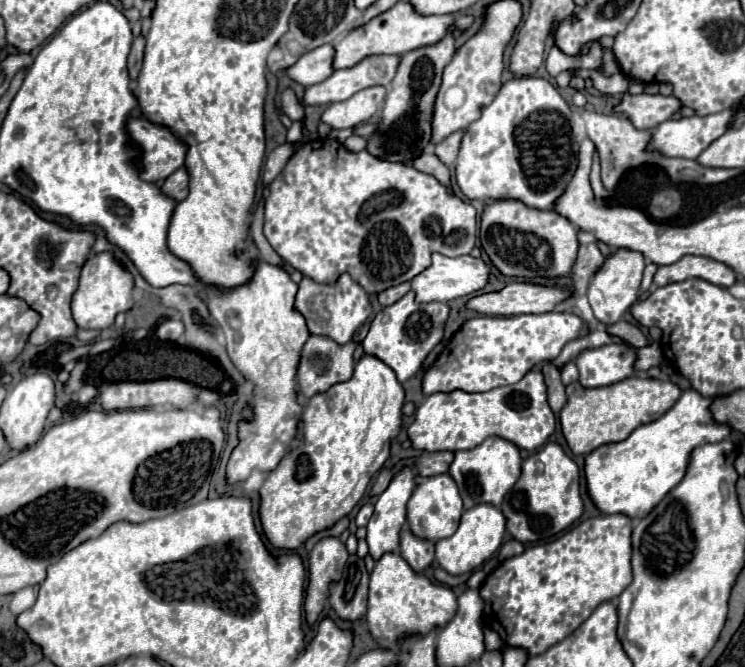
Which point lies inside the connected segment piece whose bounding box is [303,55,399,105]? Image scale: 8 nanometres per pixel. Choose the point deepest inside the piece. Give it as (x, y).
(378, 69)

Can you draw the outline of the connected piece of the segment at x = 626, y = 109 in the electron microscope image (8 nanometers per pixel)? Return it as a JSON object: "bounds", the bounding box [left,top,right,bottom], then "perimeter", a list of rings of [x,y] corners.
{"bounds":[617,95,683,129],"perimeter":[[[627,95],[617,105],[617,111],[627,113],[637,129],[655,129],[659,123],[679,113],[683,103],[675,95]]]}

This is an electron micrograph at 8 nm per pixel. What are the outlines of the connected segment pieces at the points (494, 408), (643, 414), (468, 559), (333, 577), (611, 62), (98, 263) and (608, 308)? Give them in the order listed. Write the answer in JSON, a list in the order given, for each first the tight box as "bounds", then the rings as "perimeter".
[{"bounds":[407,369,555,451],"perimeter":[[[533,369],[519,383],[495,387],[485,393],[439,391],[429,395],[415,411],[415,421],[407,431],[413,447],[425,451],[473,449],[491,435],[503,437],[521,449],[535,451],[543,447],[549,435],[555,431],[555,415],[547,403],[547,385],[543,373]]]},{"bounds":[559,377,681,455],"perimeter":[[[629,377],[609,387],[585,389],[579,383],[567,387],[569,401],[559,413],[563,435],[575,455],[587,455],[601,447],[603,443],[619,443],[631,435],[639,425],[651,423],[667,413],[681,395],[681,389],[671,381],[651,379],[651,377]]]},{"bounds":[435,503,505,575],"perimeter":[[[489,503],[475,505],[463,513],[459,529],[455,531],[453,537],[437,541],[435,559],[451,575],[469,573],[475,567],[479,567],[481,563],[485,563],[489,557],[495,555],[495,551],[503,543],[503,535],[505,535],[505,517],[503,517],[501,509],[495,505],[489,505]]]},{"bounds":[305,537,349,623],"perimeter":[[[323,537],[309,555],[309,589],[305,597],[307,621],[315,623],[329,597],[329,585],[339,581],[349,553],[339,537]]]},{"bounds":[597,47,619,77],"perimeter":[[[601,47],[603,51],[603,63],[601,67],[597,69],[603,77],[611,77],[619,71],[619,63],[615,63],[615,53],[613,53],[613,47]]]},{"bounds":[73,253,133,329],"perimeter":[[[97,253],[89,257],[81,269],[79,289],[73,295],[73,319],[81,329],[107,329],[113,325],[117,313],[125,313],[133,307],[133,277],[131,273],[115,261],[111,253]]]},{"bounds":[587,249,645,327],"perimeter":[[[619,249],[611,257],[605,259],[605,265],[595,273],[587,291],[589,305],[599,323],[603,323],[605,327],[613,325],[625,315],[625,311],[631,309],[631,305],[639,299],[639,285],[641,285],[643,269],[645,269],[643,255],[629,249]]]}]

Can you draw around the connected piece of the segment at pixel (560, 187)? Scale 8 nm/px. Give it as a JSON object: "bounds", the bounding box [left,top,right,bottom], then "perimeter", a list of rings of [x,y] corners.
{"bounds":[457,79,579,209],"perimeter":[[[545,79],[507,81],[479,121],[471,123],[457,157],[457,183],[467,199],[517,199],[535,209],[553,209],[579,165],[579,143],[571,129],[571,109]]]}

